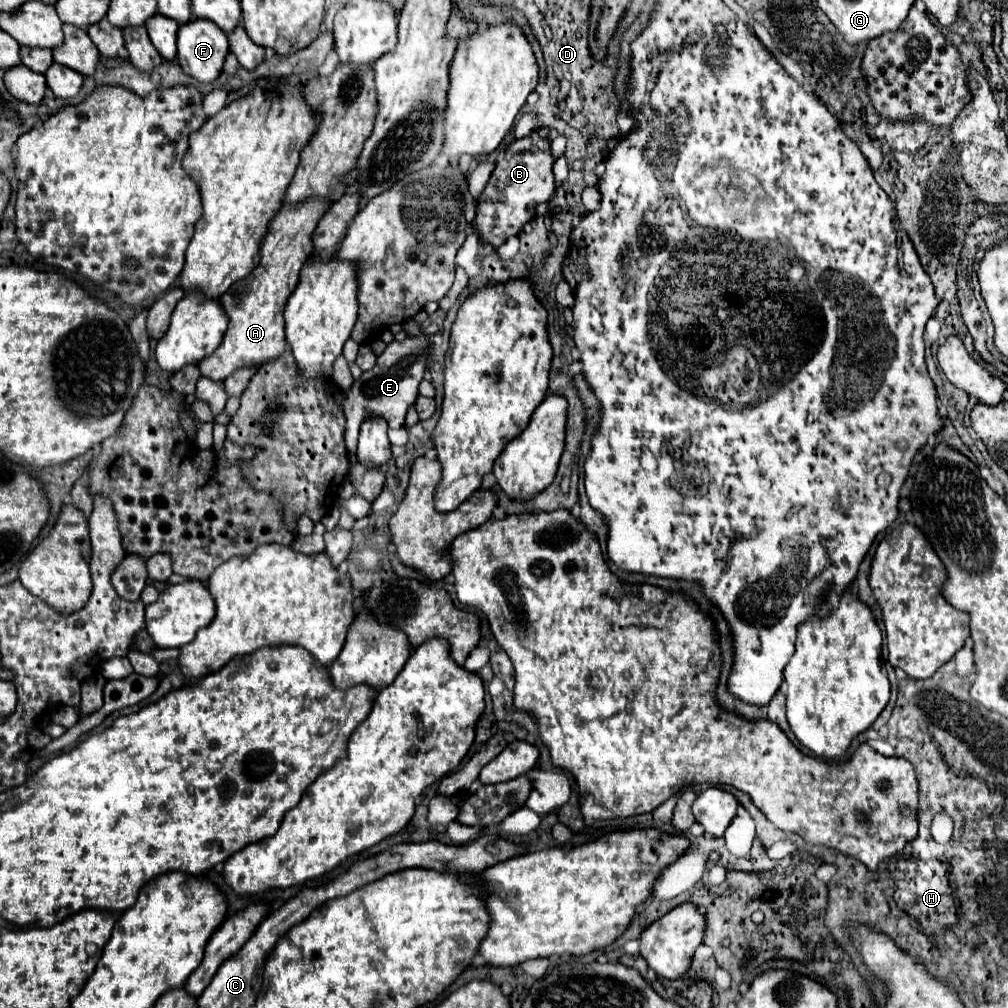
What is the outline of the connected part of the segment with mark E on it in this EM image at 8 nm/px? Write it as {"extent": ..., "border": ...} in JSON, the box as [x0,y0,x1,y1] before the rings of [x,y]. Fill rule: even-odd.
{"extent":[342,337,430,453],"border":[[[408,337],[406,341],[398,343],[392,341],[384,353],[376,359],[374,369],[362,373],[348,391],[344,391],[342,409],[346,415],[346,447],[350,453],[356,451],[358,429],[368,417],[384,417],[392,429],[404,425],[406,411],[414,405],[418,397],[418,385],[426,371],[426,361],[430,355],[430,343],[426,339]]]}

